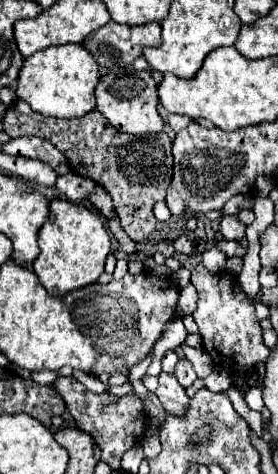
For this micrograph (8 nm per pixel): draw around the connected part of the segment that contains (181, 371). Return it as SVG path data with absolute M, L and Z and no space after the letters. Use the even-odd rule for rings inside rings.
M186 358L178 360L178 364L176 364L176 380L180 382L182 388L188 388L196 380L196 372Z

